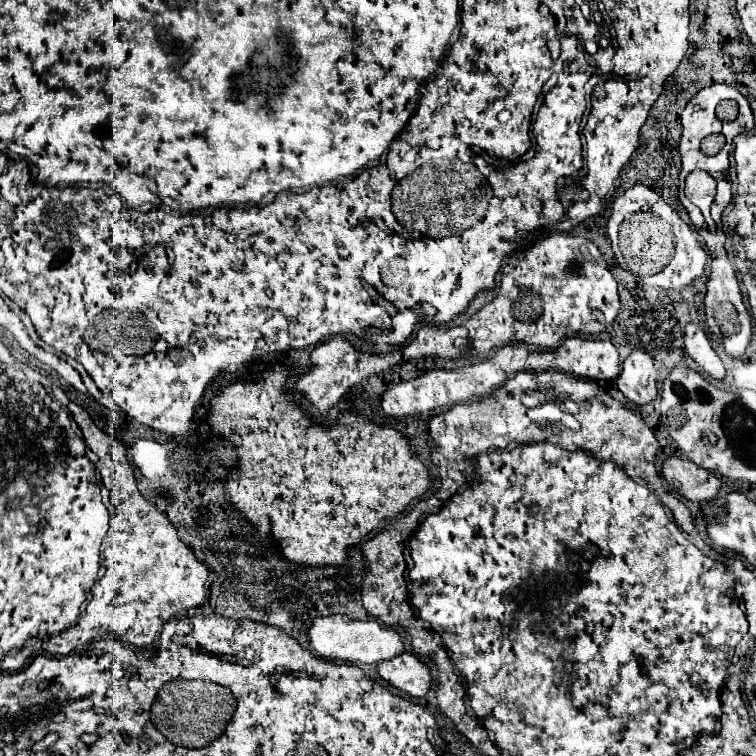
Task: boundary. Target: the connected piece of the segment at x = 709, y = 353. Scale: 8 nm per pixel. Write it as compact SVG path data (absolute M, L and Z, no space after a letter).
M688 324L684 330L684 348L686 354L714 380L722 380L724 378L724 366L722 360L718 358L718 354L712 350L712 344L708 340L708 336L704 334L702 328L698 328L696 324Z

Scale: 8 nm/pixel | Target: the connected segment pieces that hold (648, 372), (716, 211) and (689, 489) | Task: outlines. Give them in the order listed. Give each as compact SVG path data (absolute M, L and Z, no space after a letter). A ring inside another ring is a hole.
M642 350L632 352L624 364L622 372L616 380L618 390L632 400L634 404L650 404L658 396L658 370L654 358Z
M712 84L712 86L706 86L702 88L684 108L682 112L682 140L680 140L680 156L681 156L681 171L679 174L680 184L685 184L686 177L692 172L692 170L706 170L718 184L718 192L716 192L716 198L711 206L711 216L714 222L720 226L721 216L723 210L726 208L726 204L730 202L730 186L732 182L728 180L728 164L729 153L733 147L733 138L742 134L742 132L750 132L754 128L754 116L752 116L752 110L748 106L748 100L734 88L734 86L726 86L726 84ZM724 98L734 98L740 106L740 114L734 122L720 122L714 114L714 108L720 100ZM708 134L724 134L726 138L726 144L722 150L714 156L706 156L700 152L700 142L702 138L706 138Z
M668 458L662 466L664 480L690 502L714 502L722 482L708 470L686 458Z

